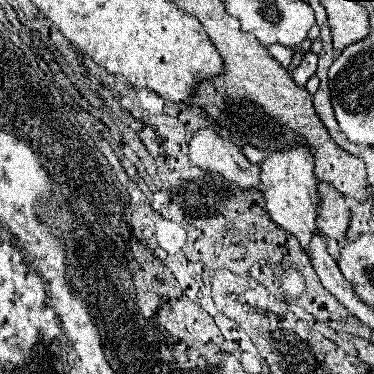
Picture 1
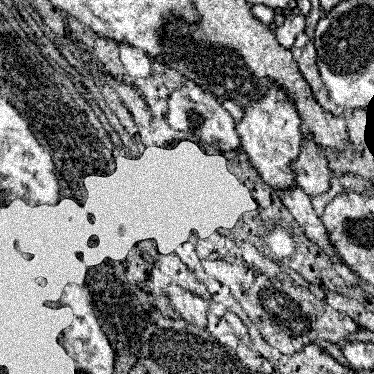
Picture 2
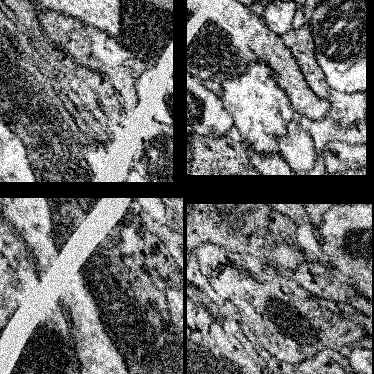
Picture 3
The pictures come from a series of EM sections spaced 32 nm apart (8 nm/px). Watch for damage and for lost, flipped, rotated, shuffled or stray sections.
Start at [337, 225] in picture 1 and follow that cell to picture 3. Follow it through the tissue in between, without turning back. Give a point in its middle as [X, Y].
[298, 148]

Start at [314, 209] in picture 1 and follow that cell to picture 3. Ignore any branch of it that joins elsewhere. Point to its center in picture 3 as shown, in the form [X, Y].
[260, 109]

